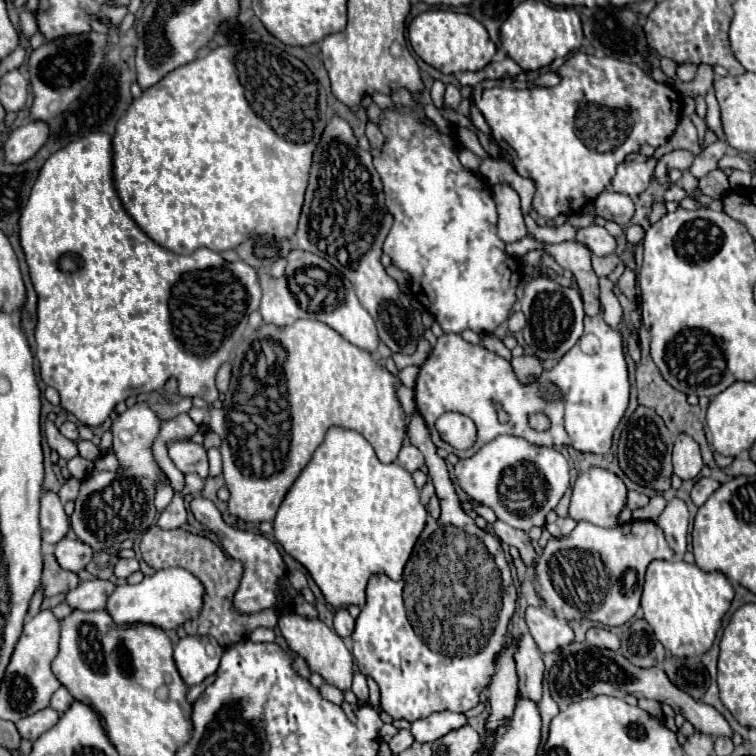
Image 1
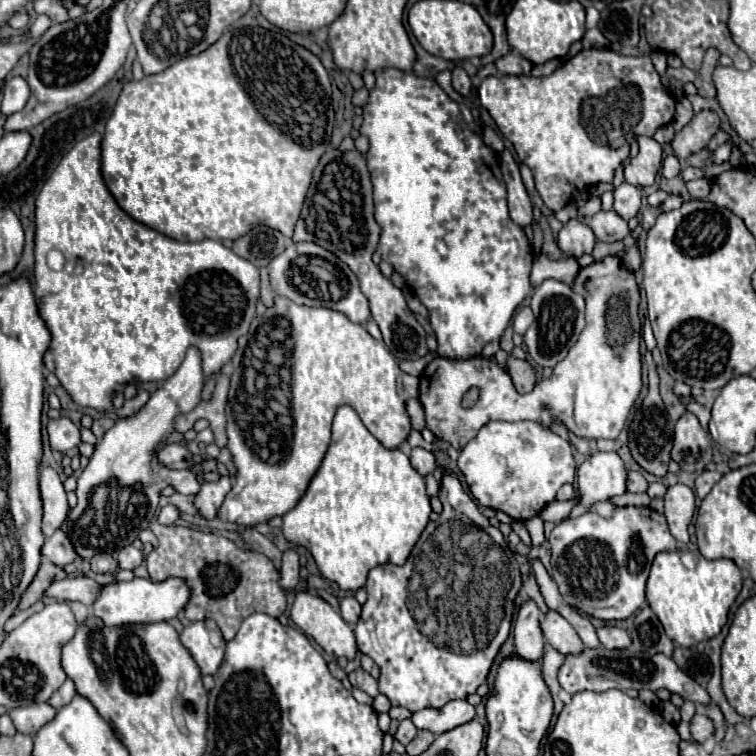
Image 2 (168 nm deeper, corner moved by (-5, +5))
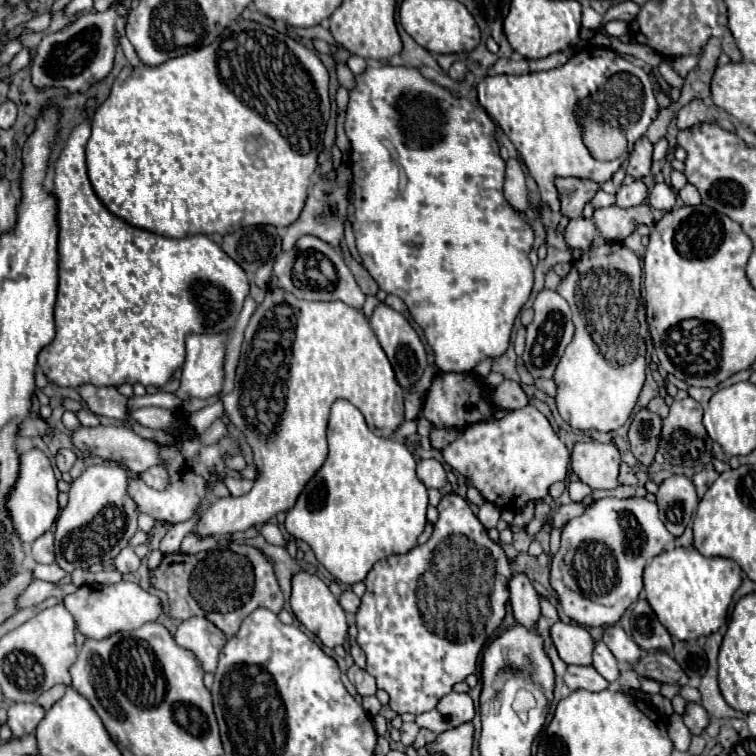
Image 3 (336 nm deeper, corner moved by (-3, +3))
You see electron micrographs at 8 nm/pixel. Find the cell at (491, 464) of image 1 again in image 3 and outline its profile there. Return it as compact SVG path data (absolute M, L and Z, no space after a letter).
M534 405L510 411L500 421L480 421L470 425L448 445L448 449L444 447L442 455L454 471L462 473L468 483L482 493L486 501L512 513L518 513L526 503L548 495L552 483L566 479L570 465L570 451Z

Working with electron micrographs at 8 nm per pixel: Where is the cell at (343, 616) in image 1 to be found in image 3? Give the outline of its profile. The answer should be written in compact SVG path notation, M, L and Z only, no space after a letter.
M346 589L346 591L342 591L342 595L340 595L340 605L342 605L344 611L356 613L358 607L360 607L360 597L358 597L352 589Z

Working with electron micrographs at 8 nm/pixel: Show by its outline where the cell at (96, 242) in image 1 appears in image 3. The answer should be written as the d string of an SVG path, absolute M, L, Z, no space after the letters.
M88 99L88 117L72 129L54 169L54 195L58 199L60 225L60 285L54 311L56 337L38 353L38 365L42 367L48 381L60 387L76 389L84 383L92 383L98 387L116 387L122 383L162 387L166 385L170 375L184 363L184 341L188 333L220 333L234 327L242 303L248 295L248 279L244 269L206 235L190 235L184 239L162 237L128 225L100 203L90 185L84 157L84 147L90 139L90 119L94 109L96 99Z

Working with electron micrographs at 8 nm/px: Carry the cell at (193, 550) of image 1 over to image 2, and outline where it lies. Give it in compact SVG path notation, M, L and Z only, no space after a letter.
M152 521L150 529L158 539L158 547L146 557L150 579L164 581L168 577L182 577L188 581L192 589L190 603L184 607L188 621L214 619L224 639L230 641L248 615L266 613L280 617L286 611L286 595L278 585L278 571L266 555L244 551L226 537L188 527L164 527Z

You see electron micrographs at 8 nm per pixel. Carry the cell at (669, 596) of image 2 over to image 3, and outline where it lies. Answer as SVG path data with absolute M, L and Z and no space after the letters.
M676 547L656 555L644 569L644 589L650 607L668 633L692 641L718 631L728 617L734 591L742 583L742 569L726 557L704 557L694 547Z

